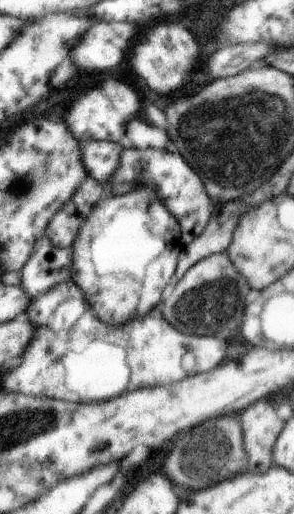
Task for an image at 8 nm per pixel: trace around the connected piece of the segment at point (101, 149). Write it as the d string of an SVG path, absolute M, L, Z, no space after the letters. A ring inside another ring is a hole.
M87 141L83 143L81 149L89 175L101 183L109 183L113 173L121 166L123 147L119 143L109 141Z

